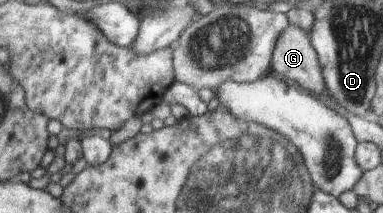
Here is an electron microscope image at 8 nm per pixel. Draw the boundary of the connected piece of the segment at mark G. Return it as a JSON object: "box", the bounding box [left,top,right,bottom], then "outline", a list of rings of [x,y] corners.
{"box":[270,24,328,93],"outline":[[[289,24],[284,27],[272,47],[270,72],[281,79],[294,81],[304,92],[328,93],[322,83],[322,66],[311,44],[309,33]]]}

